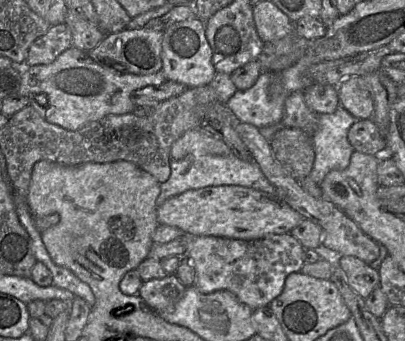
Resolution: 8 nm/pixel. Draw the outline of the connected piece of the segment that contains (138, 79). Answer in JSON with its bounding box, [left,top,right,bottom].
[17,46,166,131]

